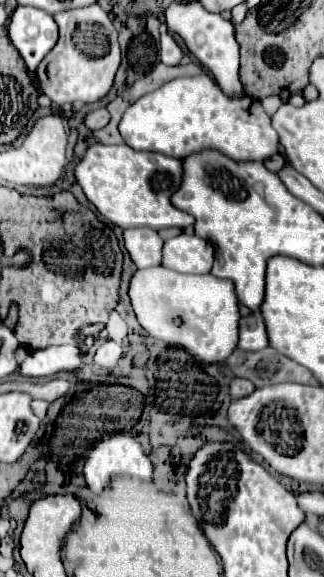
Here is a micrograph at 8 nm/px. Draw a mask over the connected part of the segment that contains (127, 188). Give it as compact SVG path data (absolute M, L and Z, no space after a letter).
M92 144L88 150L86 150L86 154L84 154L84 158L76 164L76 168L74 168L74 176L76 176L76 182L80 184L80 188L82 188L82 192L86 194L86 198L96 206L96 210L102 214L102 216L110 220L112 224L116 224L116 226L120 226L123 229L123 239L124 239L124 230L128 230L128 228L134 228L134 226L148 226L148 228L154 228L154 230L160 230L160 228L170 228L170 226L192 226L194 224L194 218L190 216L190 214L186 214L186 212L182 212L182 210L178 210L178 208L174 208L172 204L170 204L170 196L172 196L172 192L174 190L178 190L178 186L180 186L180 176L182 176L182 162L180 160L176 160L176 158L170 158L170 156L166 156L166 154L160 154L160 152L136 152L136 150L132 150L130 146L126 146L126 144L120 144L120 146L104 146L104 144Z

